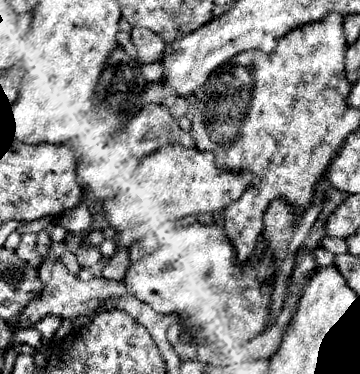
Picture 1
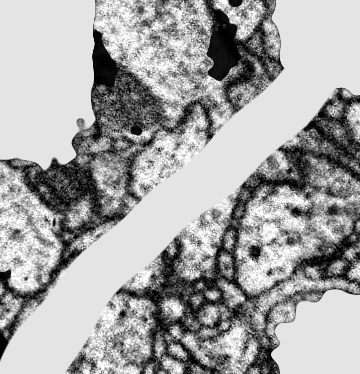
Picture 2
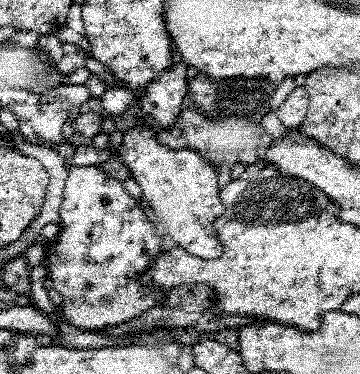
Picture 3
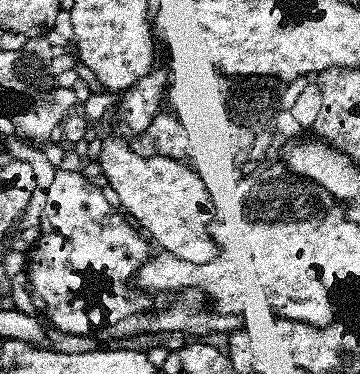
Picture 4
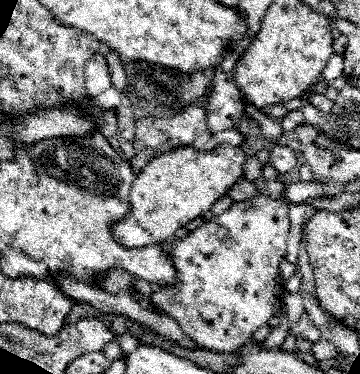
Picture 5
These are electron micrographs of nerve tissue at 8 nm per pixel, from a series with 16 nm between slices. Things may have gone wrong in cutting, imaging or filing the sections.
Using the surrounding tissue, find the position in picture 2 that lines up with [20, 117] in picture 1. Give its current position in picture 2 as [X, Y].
[19, 283]

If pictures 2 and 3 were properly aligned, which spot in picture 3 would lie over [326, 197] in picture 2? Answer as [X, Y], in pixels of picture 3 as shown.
[103, 289]

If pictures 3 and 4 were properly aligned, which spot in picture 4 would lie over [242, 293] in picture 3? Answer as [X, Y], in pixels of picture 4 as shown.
[233, 295]

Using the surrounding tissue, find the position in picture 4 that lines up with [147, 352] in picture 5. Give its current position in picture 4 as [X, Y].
[138, 357]

